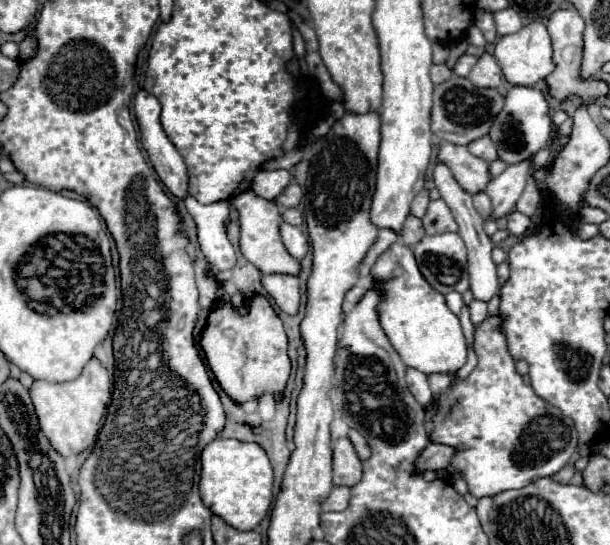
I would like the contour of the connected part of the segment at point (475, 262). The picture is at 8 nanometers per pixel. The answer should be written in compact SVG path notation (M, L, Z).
M437 162L435 172L433 172L433 180L435 180L435 186L437 186L441 198L449 204L449 208L451 208L457 224L459 224L459 236L465 240L465 246L467 246L467 252L469 252L469 282L471 282L473 298L475 300L481 300L481 302L489 302L499 292L499 286L501 284L499 284L499 278L497 278L497 266L495 266L493 258L491 258L493 242L483 232L483 222L485 220L481 220L481 216L473 208L473 196L469 192L465 192L457 184L457 180L451 174L451 170L443 162Z

